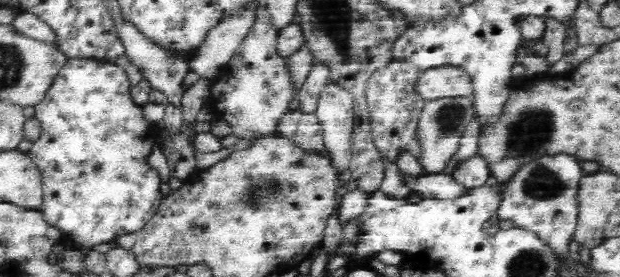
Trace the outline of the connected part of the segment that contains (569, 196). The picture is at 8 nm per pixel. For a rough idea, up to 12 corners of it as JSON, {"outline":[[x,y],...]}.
{"outline":[[579,161],[524,164],[496,213],[567,257],[576,230]]}

